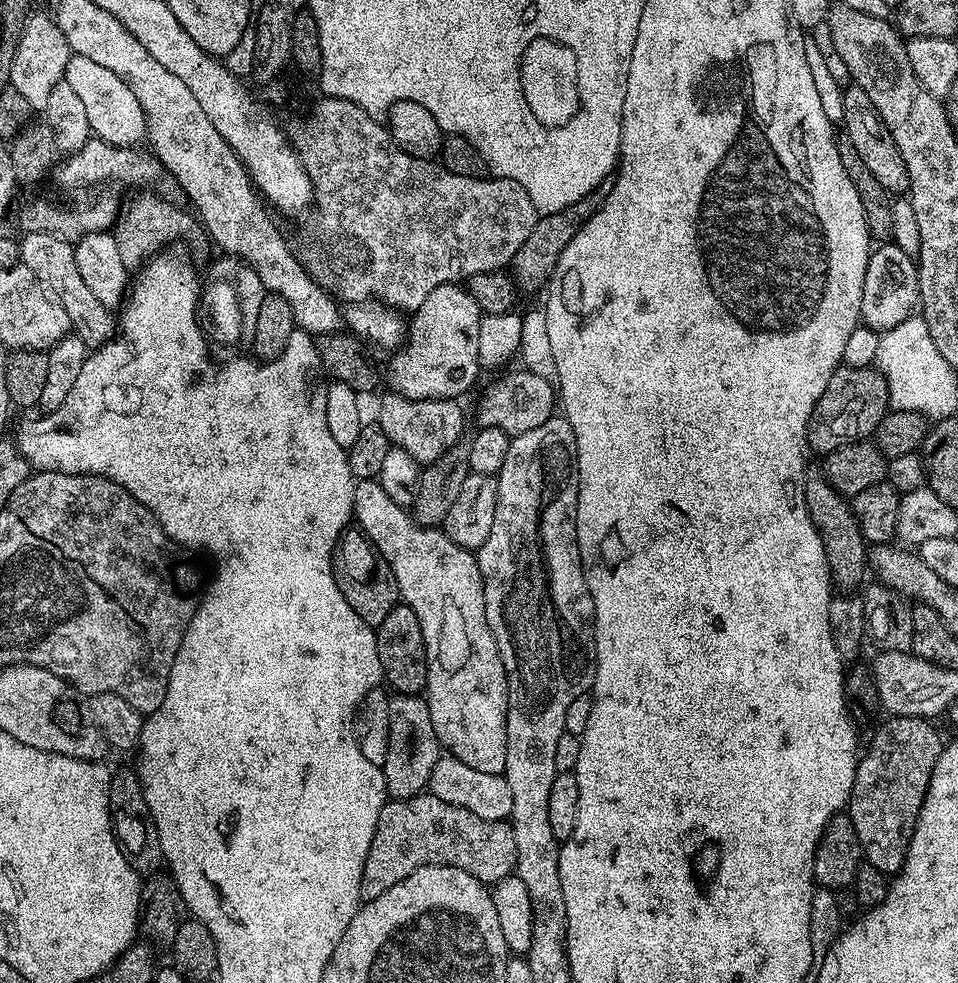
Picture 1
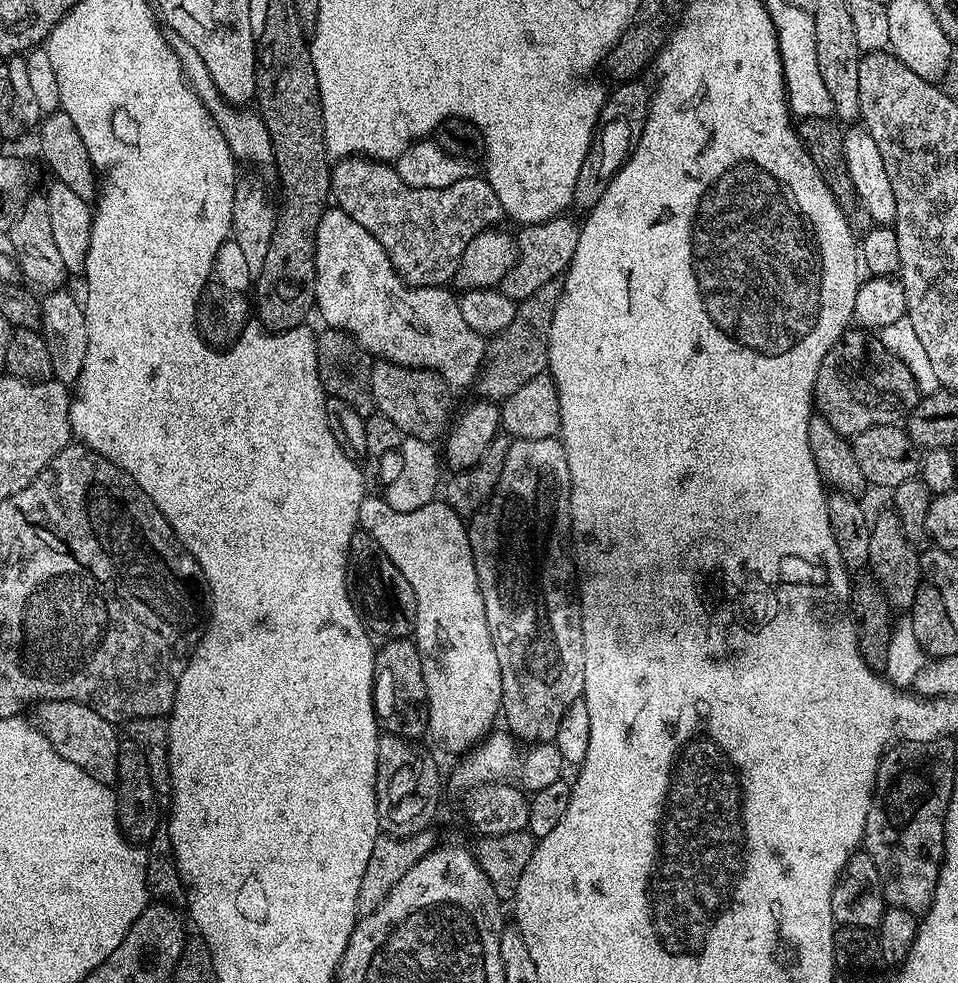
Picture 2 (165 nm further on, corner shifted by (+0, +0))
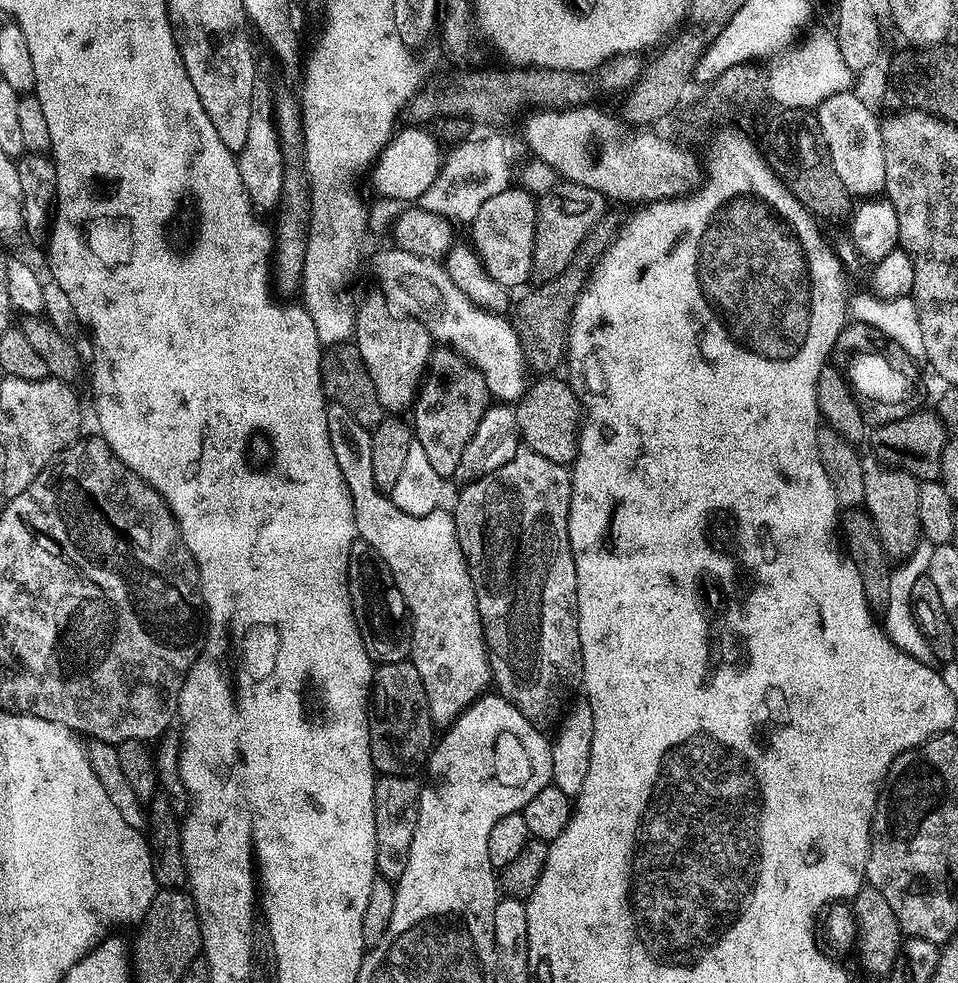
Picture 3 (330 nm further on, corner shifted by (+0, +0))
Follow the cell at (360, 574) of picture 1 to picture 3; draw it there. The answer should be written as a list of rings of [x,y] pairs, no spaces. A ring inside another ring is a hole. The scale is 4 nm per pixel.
[[[359,538],[350,546],[348,593],[366,654],[370,654],[373,665],[409,659],[412,654],[412,625],[402,590],[398,590],[394,574],[390,574],[390,566],[382,562],[382,554]]]

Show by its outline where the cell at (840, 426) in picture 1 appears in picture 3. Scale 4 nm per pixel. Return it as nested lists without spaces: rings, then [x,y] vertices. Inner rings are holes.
[[[845,323],[836,339],[835,351],[841,352],[848,359],[848,383],[852,386],[856,401],[860,403],[860,413],[869,425],[898,422],[898,418],[906,418],[921,407],[917,361],[911,360],[902,346],[874,330],[869,324]]]

